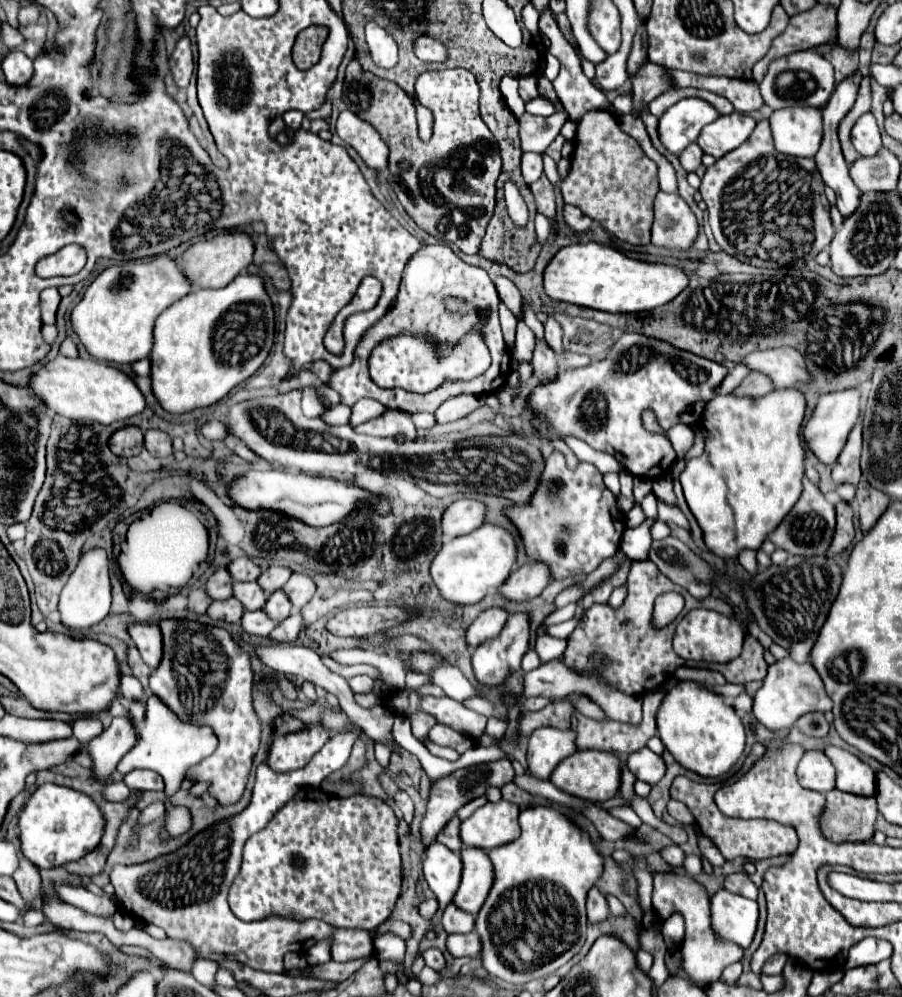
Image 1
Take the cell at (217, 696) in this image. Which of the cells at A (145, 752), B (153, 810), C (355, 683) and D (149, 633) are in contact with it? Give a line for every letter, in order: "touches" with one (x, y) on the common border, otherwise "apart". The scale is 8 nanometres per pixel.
A: touches (191, 722)
B: apart
C: apart
D: touches (161, 645)

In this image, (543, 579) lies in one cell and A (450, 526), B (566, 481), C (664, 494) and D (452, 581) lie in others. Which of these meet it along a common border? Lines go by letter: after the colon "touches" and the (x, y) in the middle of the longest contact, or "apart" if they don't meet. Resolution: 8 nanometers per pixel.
A: apart
B: touches (545, 564)
C: apart
D: touches (509, 574)

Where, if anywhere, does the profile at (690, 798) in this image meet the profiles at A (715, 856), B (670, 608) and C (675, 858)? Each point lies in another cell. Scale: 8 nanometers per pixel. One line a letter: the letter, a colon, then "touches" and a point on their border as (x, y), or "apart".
A: touches (714, 844)
B: apart
C: apart

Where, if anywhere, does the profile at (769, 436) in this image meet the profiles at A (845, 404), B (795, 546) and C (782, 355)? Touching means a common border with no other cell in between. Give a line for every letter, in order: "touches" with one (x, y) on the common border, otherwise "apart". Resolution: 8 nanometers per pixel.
A: touches (803, 437)
B: touches (791, 507)
C: touches (787, 387)

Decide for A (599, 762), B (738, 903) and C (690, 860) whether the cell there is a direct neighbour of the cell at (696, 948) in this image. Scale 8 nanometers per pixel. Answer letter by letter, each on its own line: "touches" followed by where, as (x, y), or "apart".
A: apart
B: touches (716, 931)
C: touches (688, 873)

